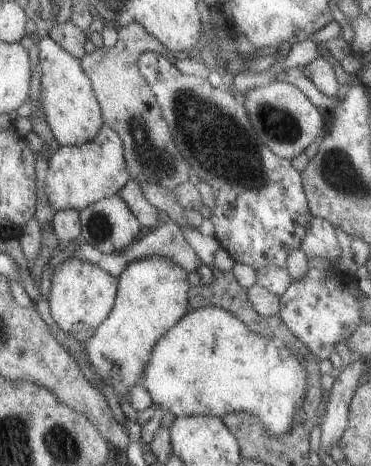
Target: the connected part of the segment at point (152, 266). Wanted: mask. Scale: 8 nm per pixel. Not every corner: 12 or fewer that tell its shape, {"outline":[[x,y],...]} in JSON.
{"outline":[[129,263],[84,342],[125,418],[152,348],[186,314],[187,273]]}

